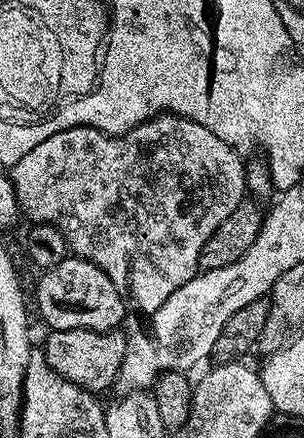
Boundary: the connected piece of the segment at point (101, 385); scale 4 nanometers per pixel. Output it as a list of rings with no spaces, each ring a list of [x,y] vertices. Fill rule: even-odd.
[[[91,329],[50,330],[45,339],[43,354],[67,381],[79,385],[84,391],[102,393],[117,382],[117,374],[123,365],[123,353],[127,353],[129,344],[126,332],[121,329],[111,331],[92,331]]]

